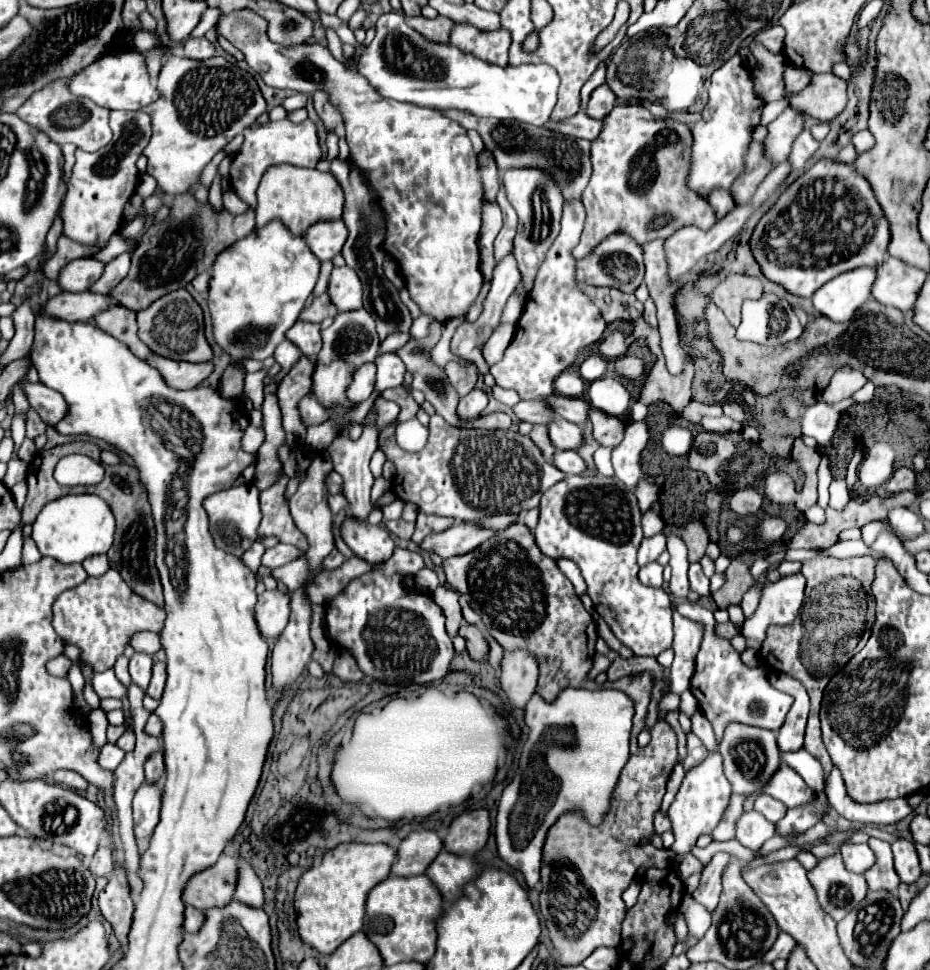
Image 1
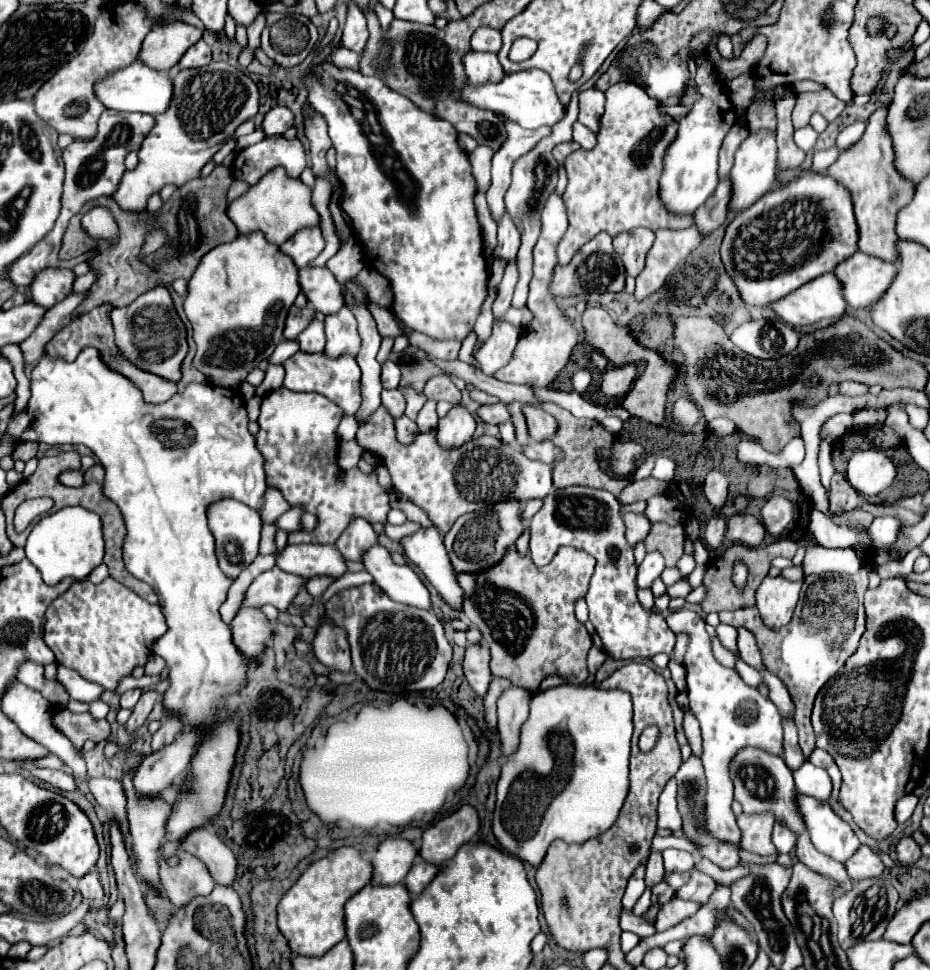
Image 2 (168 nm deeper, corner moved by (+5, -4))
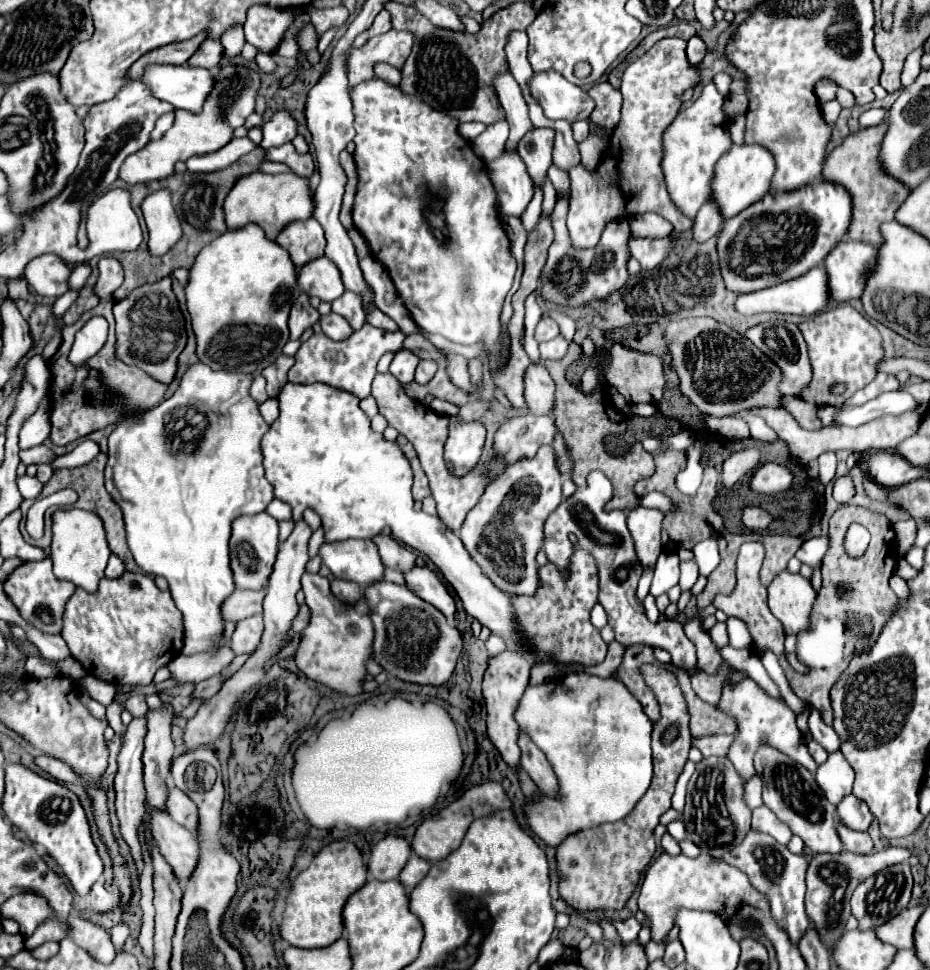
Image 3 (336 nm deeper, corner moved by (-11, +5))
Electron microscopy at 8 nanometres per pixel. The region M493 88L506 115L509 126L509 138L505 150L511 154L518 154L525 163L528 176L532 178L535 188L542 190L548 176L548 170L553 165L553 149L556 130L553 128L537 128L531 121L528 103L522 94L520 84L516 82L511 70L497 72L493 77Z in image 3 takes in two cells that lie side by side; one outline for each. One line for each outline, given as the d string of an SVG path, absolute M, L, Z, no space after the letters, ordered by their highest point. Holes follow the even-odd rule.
M511 70L497 72L493 77L493 88L500 105L504 108L505 120L509 126L509 138L505 150L517 154L520 140L537 127L534 127L534 122L531 121L528 103Z
M536 128L518 144L517 154L525 163L528 176L538 190L544 187L548 170L553 165L555 135L553 128Z

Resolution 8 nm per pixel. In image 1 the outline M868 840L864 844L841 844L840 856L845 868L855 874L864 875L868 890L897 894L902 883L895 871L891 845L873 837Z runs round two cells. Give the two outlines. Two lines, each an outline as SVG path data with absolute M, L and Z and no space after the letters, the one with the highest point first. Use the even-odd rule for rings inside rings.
M873 837L868 840L868 846L871 847L877 858L873 867L865 871L864 877L868 884L868 890L897 894L902 883L895 871L891 845L889 842Z
M843 842L840 847L840 856L842 856L843 864L847 870L860 875L865 875L865 871L873 867L877 860L868 843Z

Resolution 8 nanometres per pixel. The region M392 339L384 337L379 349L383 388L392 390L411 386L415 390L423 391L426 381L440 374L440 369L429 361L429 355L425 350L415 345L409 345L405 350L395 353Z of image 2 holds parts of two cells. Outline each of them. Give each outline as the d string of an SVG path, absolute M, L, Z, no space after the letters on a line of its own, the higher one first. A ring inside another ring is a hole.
M384 337L382 346L379 349L378 359L380 363L386 360L392 360L400 367L401 387L411 386L415 390L423 391L426 381L436 374L440 374L440 369L429 361L429 355L425 350L409 345L405 350L395 353L393 351L393 338Z
M386 360L381 363L381 383L383 388L392 390L401 387L401 371L392 360Z

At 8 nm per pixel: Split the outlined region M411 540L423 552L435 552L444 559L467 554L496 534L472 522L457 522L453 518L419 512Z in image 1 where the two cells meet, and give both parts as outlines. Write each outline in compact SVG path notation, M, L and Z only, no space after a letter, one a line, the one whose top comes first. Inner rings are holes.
M419 512L416 522L414 523L415 528L411 540L419 545L424 541L424 538L430 536L430 534L444 532L444 530L448 530L450 526L456 523L457 521L450 517Z
M460 521L444 532L430 534L418 546L423 552L435 552L444 559L467 554L495 534L495 530L483 529L476 523Z

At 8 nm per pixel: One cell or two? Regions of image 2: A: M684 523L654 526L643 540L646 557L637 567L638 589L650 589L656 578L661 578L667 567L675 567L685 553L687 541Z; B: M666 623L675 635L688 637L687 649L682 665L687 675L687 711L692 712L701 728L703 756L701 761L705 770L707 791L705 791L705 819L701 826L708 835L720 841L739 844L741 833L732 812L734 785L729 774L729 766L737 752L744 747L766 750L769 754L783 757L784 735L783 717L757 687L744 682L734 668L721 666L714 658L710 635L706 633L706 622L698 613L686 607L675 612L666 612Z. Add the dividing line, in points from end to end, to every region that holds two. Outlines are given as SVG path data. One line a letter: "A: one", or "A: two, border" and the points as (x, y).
A: two, border (646, 553), (656, 550), (662, 556), (667, 566)
B: one

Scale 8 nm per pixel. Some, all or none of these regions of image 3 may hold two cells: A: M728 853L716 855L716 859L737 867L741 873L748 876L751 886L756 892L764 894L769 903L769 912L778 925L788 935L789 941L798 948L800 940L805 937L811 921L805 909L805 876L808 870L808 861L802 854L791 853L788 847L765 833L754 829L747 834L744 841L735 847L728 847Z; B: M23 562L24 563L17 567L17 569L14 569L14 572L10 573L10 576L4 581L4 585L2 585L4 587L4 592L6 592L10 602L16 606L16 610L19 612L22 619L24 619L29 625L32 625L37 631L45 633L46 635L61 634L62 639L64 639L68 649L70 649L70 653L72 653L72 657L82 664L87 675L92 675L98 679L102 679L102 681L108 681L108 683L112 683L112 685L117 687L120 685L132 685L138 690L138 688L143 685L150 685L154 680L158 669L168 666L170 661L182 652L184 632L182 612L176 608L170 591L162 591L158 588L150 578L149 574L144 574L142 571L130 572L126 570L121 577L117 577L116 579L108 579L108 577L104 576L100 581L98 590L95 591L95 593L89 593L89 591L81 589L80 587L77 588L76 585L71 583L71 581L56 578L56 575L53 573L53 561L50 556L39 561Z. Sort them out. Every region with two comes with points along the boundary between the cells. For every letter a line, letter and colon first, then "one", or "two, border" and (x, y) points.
A: one
B: two, border (76, 587), (64, 605), (61, 633)

